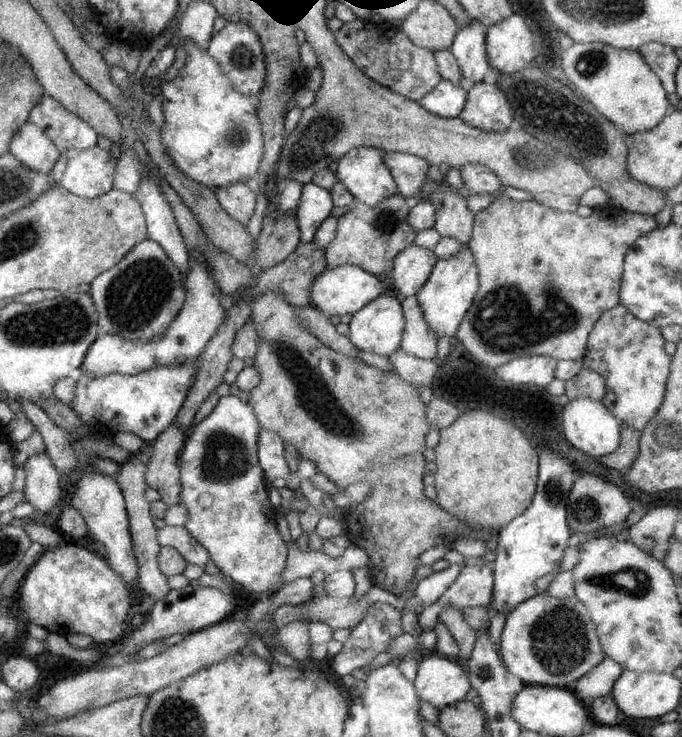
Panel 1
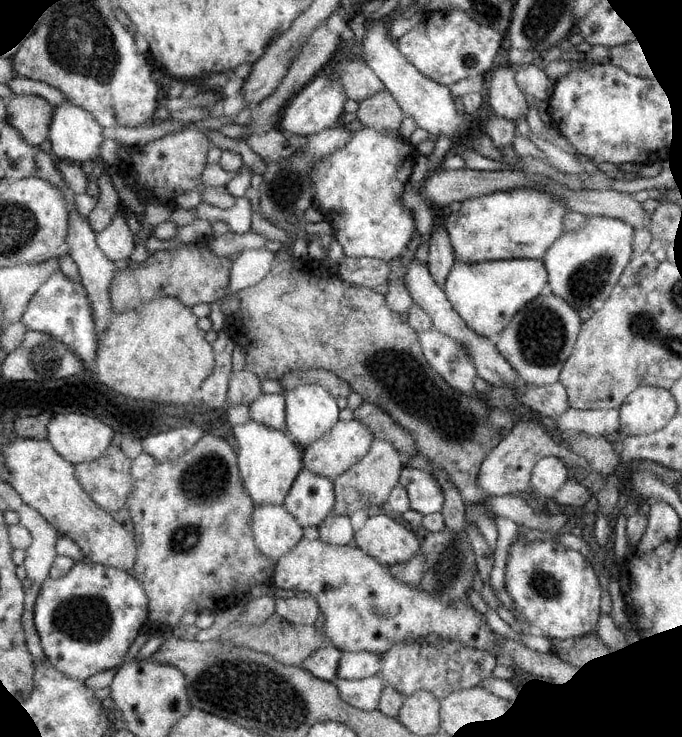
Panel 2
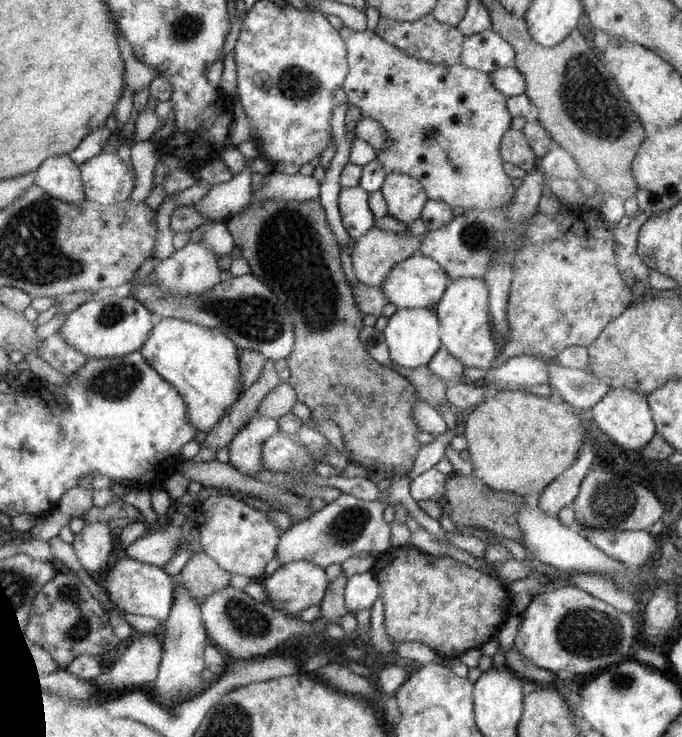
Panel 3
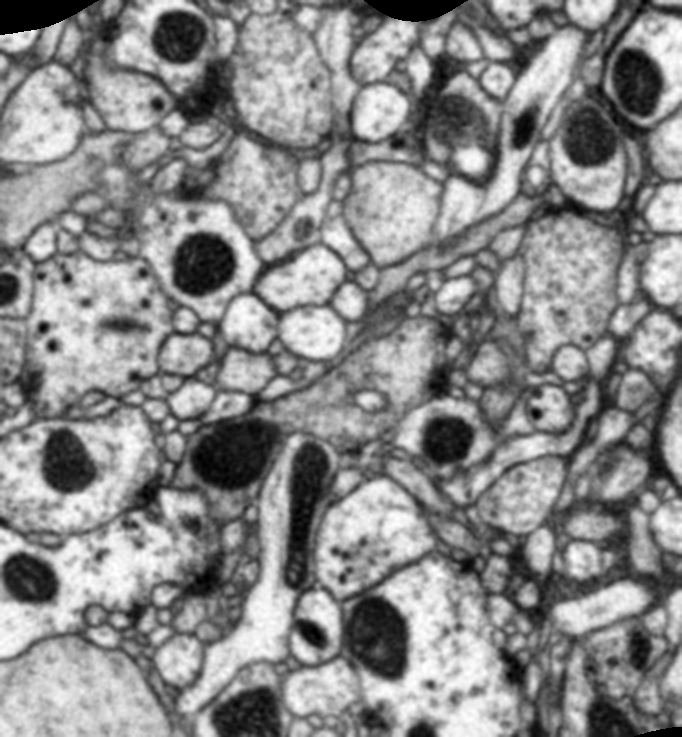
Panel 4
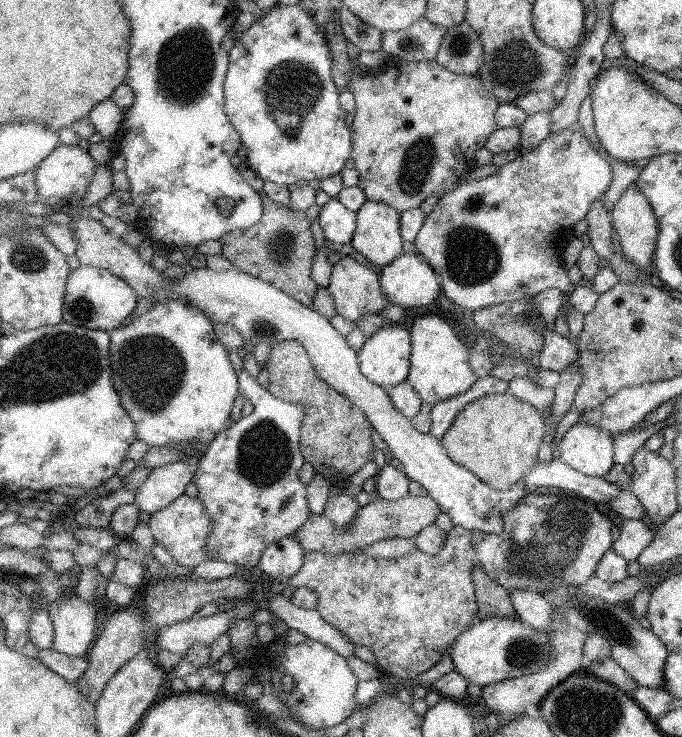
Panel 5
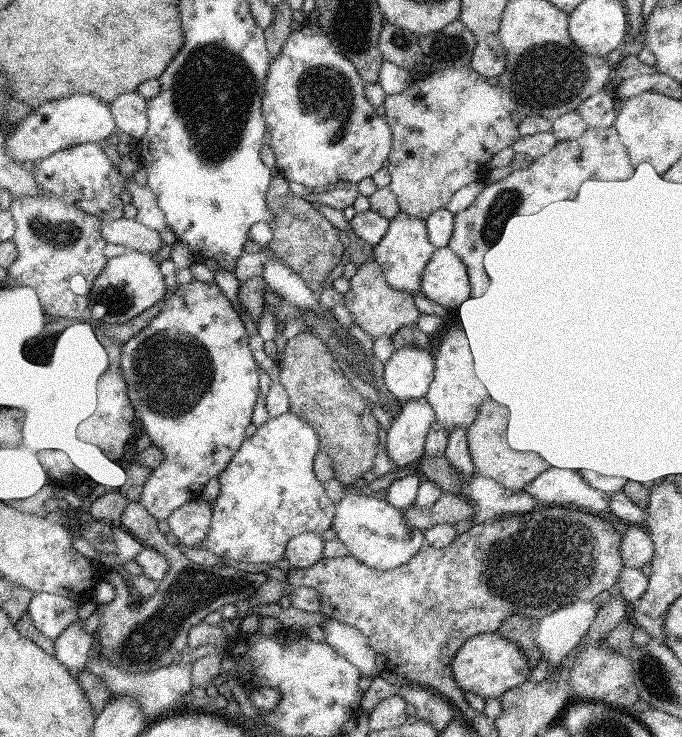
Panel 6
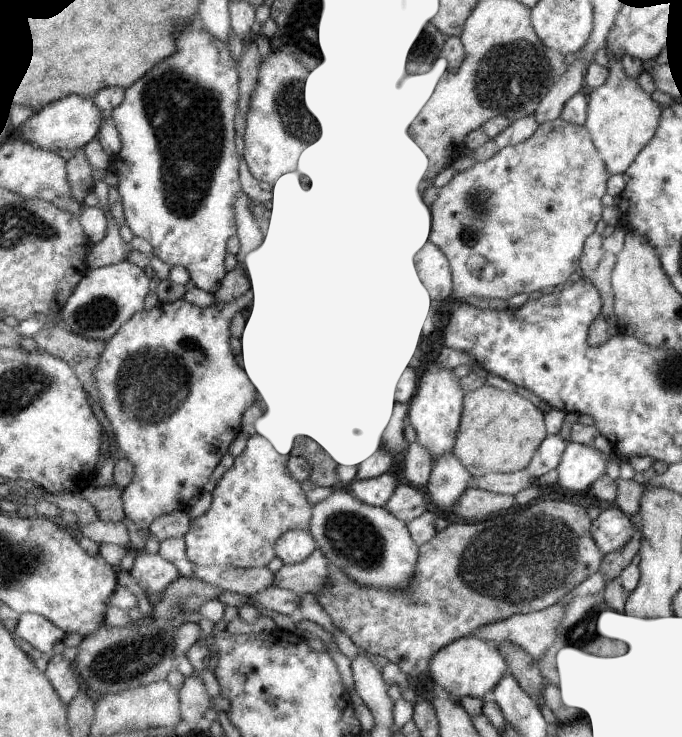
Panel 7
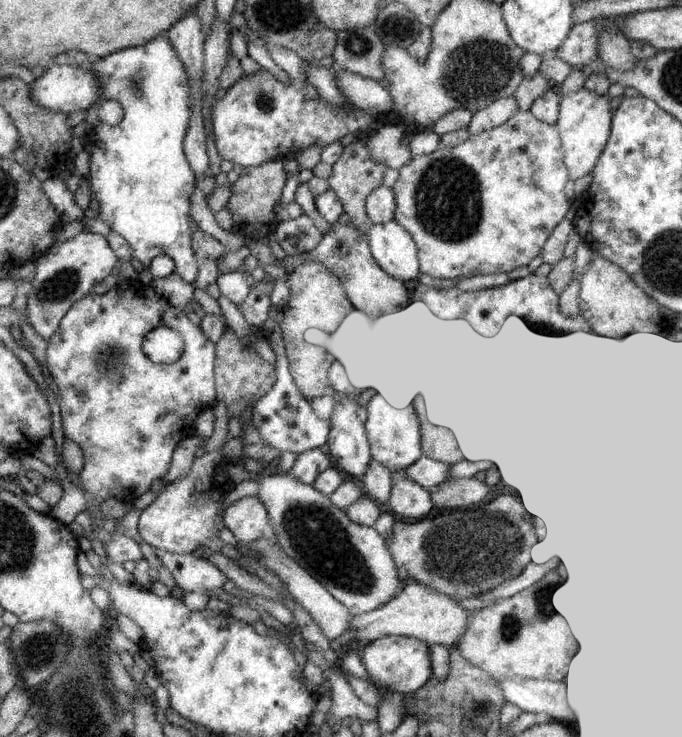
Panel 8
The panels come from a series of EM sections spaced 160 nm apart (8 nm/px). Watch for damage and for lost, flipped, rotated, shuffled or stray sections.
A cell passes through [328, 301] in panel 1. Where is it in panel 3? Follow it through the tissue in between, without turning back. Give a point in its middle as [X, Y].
[418, 282]

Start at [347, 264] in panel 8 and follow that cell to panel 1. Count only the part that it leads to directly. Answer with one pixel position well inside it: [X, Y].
[364, 171]

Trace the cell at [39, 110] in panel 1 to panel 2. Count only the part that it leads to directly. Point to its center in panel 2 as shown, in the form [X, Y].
[678, 445]

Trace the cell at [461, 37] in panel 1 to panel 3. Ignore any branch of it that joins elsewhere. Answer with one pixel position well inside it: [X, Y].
[486, 51]

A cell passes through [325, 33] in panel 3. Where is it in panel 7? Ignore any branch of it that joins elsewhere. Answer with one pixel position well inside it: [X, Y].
[295, 134]

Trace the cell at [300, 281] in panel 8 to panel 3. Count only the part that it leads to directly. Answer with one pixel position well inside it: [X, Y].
[375, 255]

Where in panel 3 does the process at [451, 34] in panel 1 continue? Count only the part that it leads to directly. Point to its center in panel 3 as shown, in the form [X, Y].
[450, 9]

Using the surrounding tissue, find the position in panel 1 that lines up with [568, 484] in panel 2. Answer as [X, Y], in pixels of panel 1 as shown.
[185, 147]

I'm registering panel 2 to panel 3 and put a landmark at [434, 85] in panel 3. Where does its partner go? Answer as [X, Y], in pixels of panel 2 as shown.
[399, 638]

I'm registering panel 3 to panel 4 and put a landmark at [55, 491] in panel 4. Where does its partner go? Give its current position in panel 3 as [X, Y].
[278, 73]

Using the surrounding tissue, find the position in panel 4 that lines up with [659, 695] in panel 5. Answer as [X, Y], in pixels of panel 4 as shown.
[615, 4]

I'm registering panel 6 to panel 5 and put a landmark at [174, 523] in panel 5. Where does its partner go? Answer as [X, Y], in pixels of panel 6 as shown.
[188, 516]

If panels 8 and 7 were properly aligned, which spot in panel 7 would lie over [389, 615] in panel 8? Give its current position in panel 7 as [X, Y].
[442, 629]

